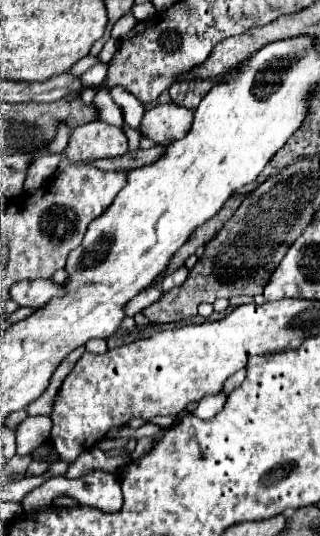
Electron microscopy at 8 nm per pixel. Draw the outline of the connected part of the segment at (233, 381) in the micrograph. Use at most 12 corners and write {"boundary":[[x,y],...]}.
{"boundary":[[246,371],[230,375],[223,384],[223,391],[232,393],[246,377]]}

